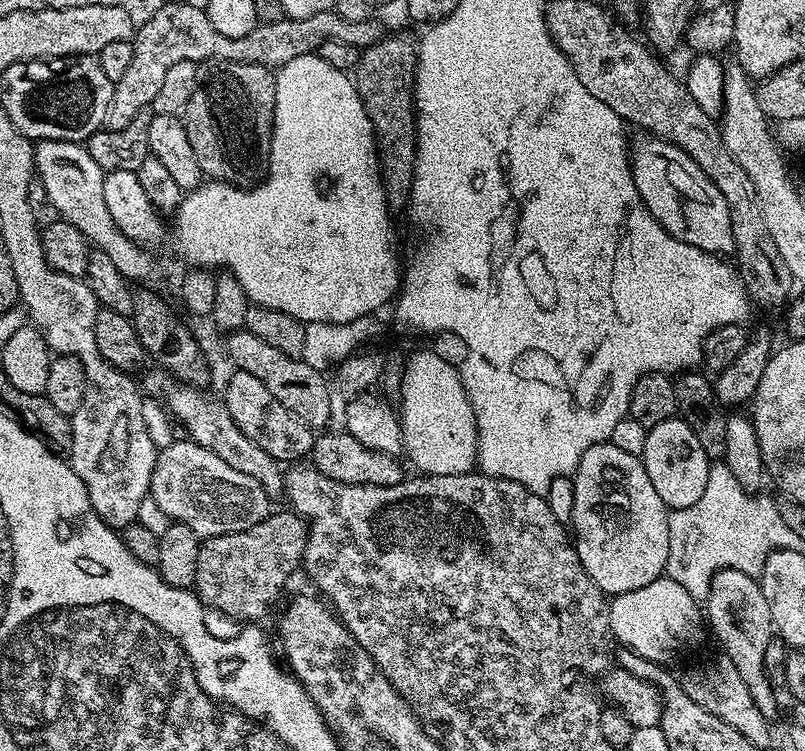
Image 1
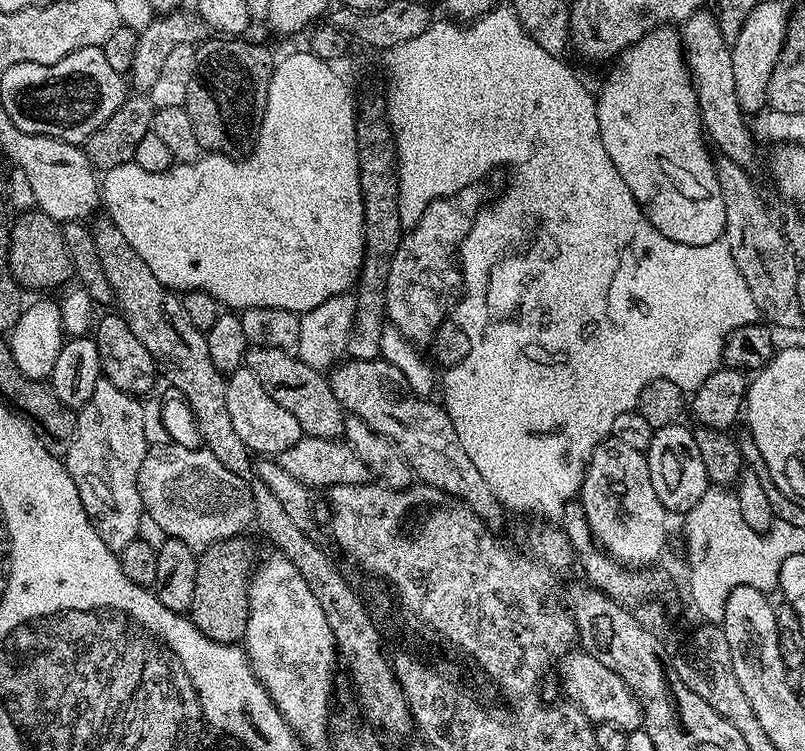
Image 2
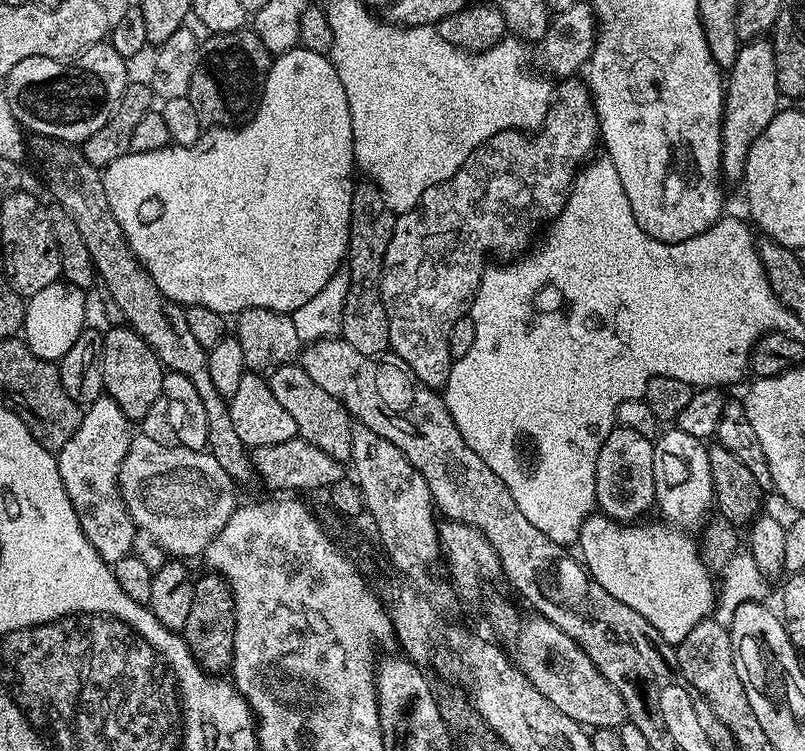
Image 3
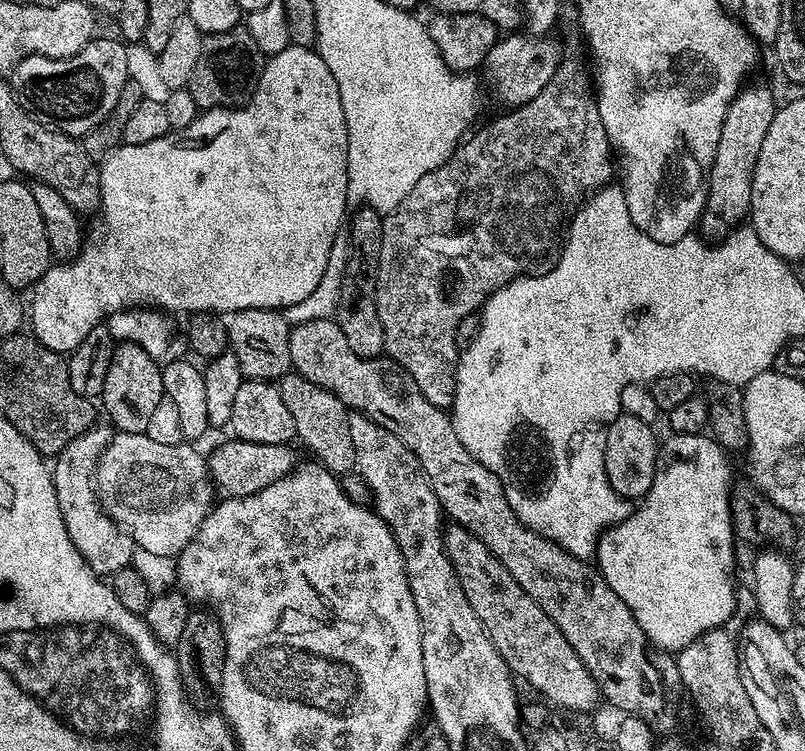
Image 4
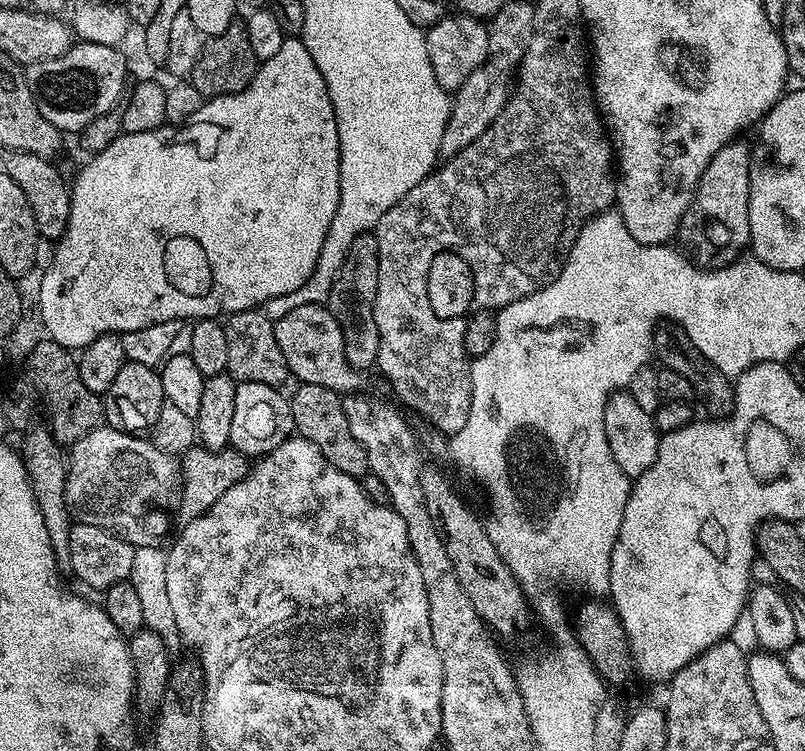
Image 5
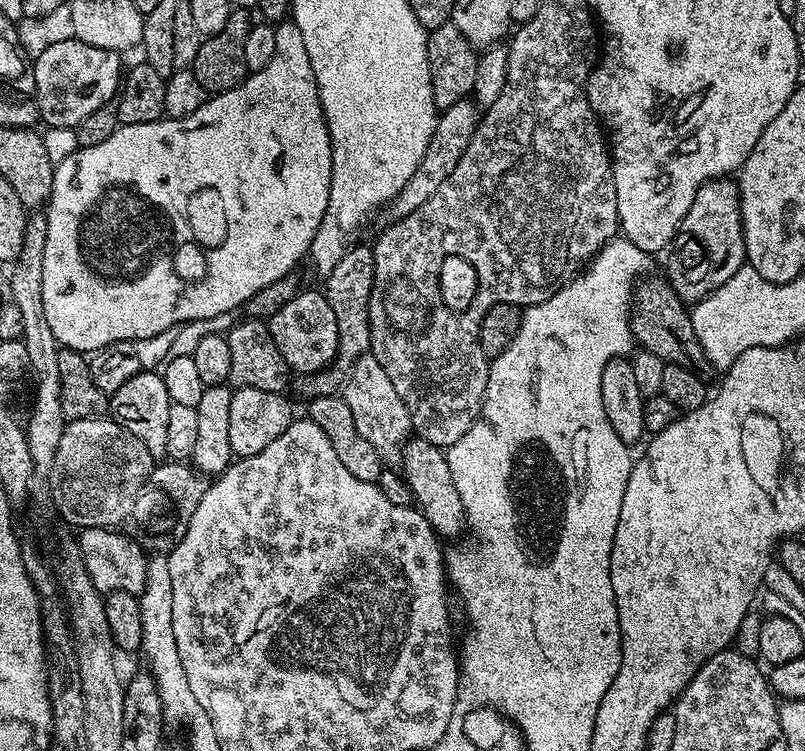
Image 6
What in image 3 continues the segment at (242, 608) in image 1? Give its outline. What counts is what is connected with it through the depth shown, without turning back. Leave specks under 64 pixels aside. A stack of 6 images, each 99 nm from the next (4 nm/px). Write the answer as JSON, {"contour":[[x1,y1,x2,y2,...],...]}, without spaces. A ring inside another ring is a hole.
{"contour":[[206,572,196,580,194,602,190,615,186,617,183,630,184,641,190,654,200,663,200,667,209,674,224,674,229,671,234,658,234,630,236,629,236,607,229,586,223,577]]}

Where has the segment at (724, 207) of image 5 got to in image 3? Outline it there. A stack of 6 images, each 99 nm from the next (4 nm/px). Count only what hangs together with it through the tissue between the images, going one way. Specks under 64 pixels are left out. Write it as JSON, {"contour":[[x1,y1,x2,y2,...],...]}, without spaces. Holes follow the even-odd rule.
{"contour":[[764,38,741,43,726,72,724,118,720,125,720,171,725,181,743,181,750,146,776,117,776,96,776,52,771,43]]}

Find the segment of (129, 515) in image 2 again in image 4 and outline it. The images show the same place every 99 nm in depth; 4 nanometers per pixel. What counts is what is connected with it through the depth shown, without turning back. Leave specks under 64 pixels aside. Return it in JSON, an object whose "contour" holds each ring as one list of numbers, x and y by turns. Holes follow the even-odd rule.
{"contour":[[97,422,90,430,78,434,70,446,66,446,54,458,50,471,54,494,58,498,58,506,62,510,62,520,66,522,66,532,70,534,70,542,82,554,82,558,101,578,110,578,118,570,129,567,132,556,136,552,136,544,125,532,112,521,103,508,96,494,95,470,100,455,108,449,114,432,107,423]]}

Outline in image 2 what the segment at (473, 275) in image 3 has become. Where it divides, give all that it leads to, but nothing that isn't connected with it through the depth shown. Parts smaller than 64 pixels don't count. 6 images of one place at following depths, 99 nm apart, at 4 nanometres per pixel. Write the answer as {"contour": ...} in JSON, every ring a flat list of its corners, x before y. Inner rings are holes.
{"contour":[[469,186,441,200,431,200,419,220,405,231,386,282,384,310,387,323,393,324,410,343,431,345,438,326,449,319,450,309,462,288,462,272,457,264,460,243,480,214,482,201]]}

